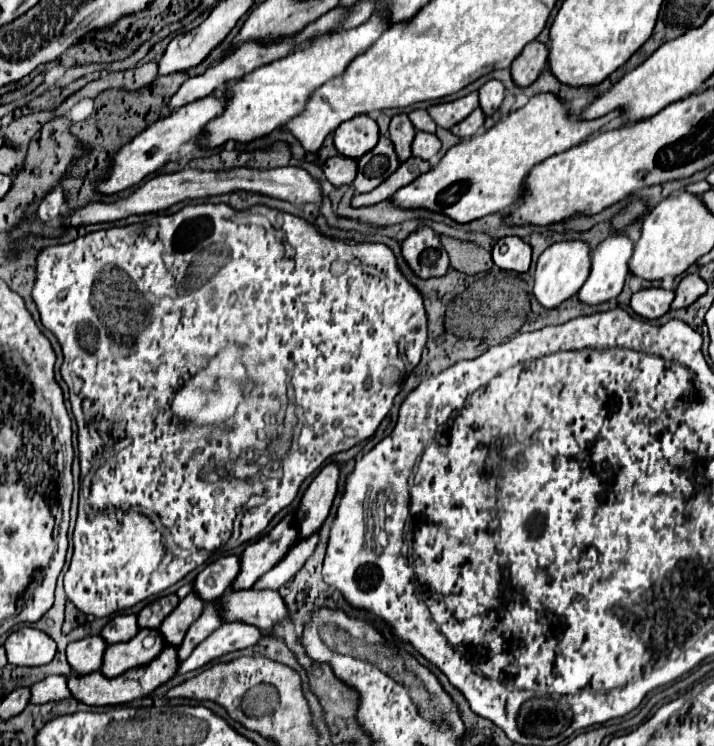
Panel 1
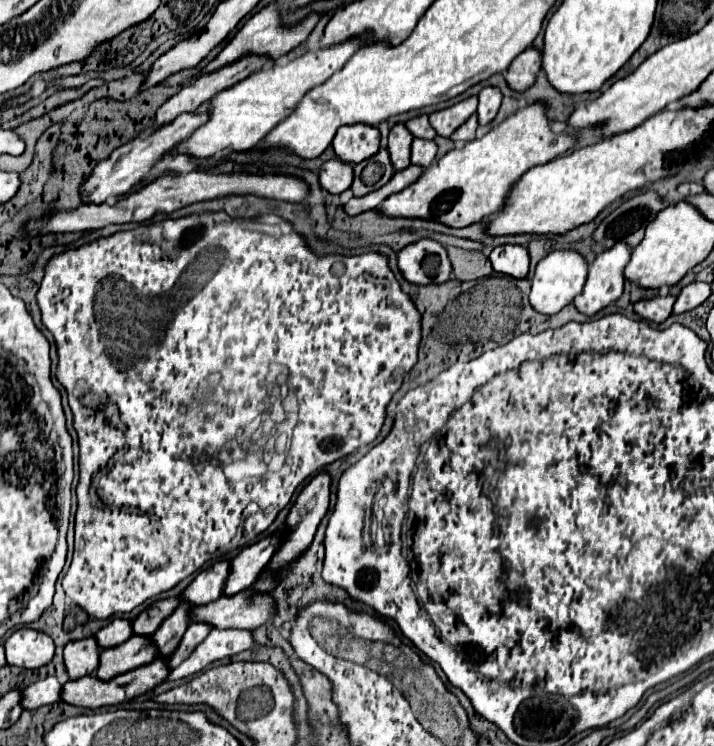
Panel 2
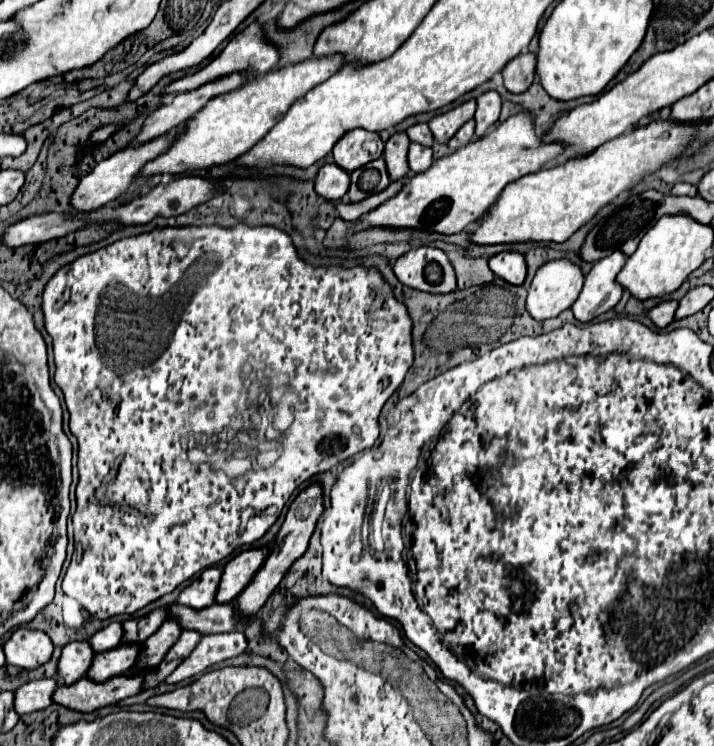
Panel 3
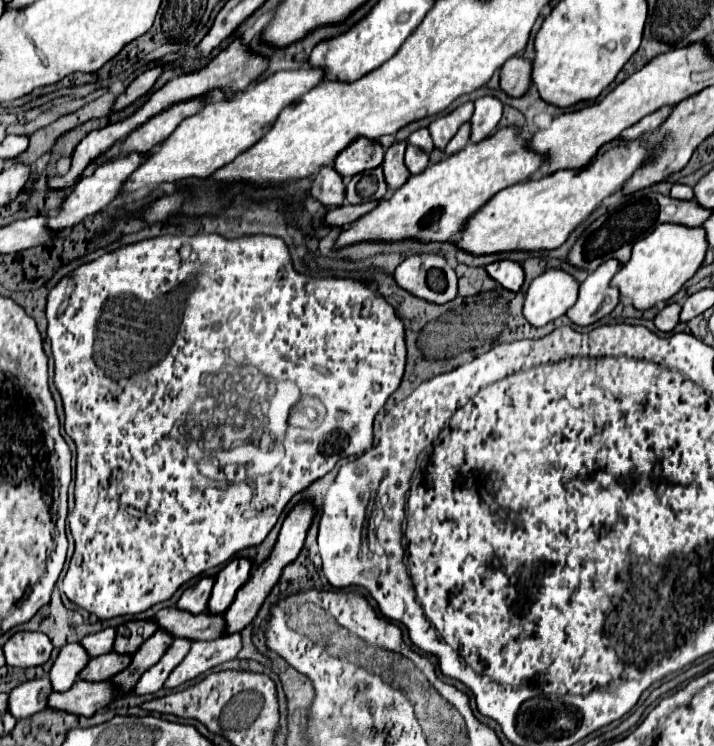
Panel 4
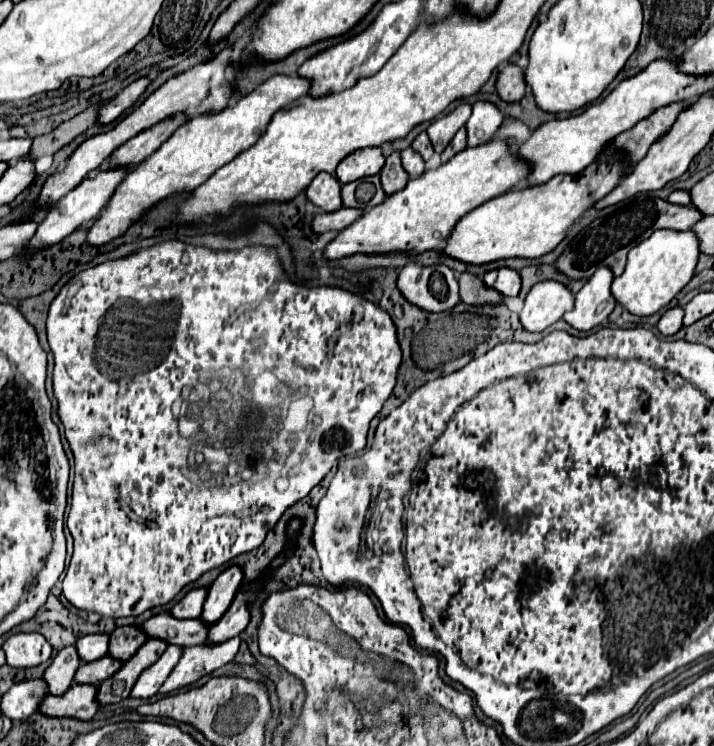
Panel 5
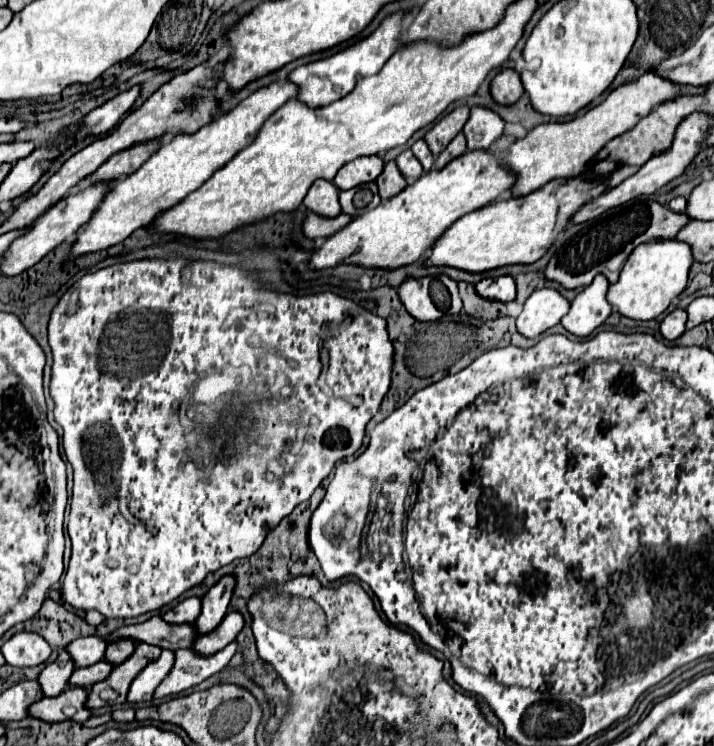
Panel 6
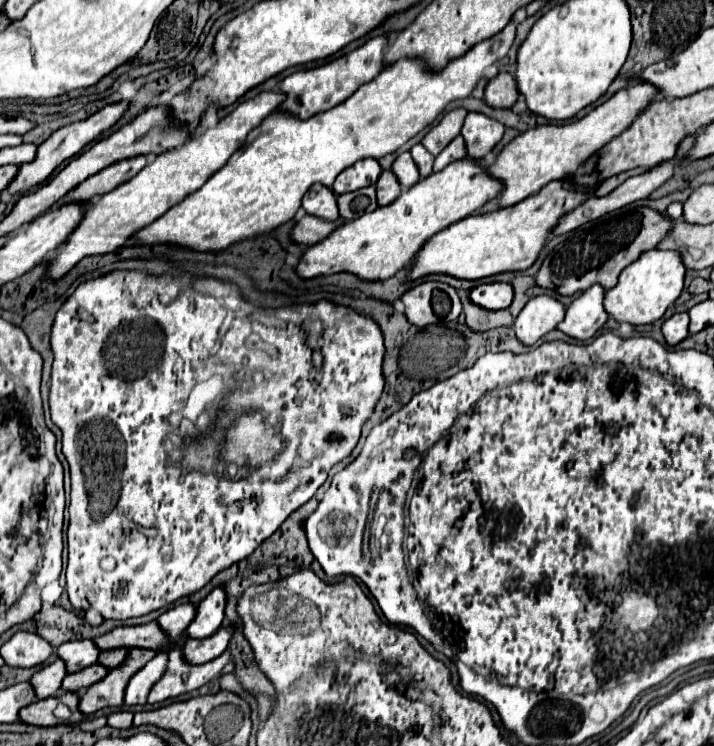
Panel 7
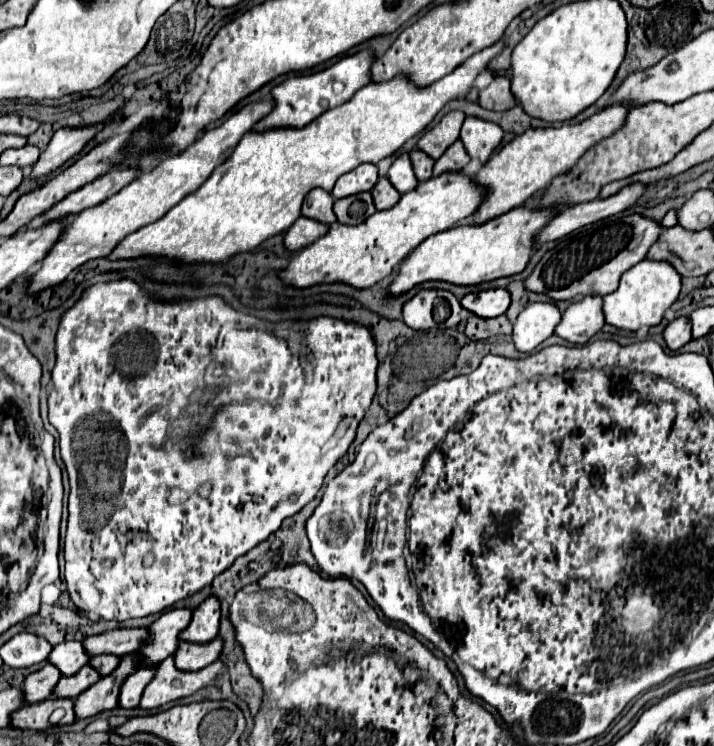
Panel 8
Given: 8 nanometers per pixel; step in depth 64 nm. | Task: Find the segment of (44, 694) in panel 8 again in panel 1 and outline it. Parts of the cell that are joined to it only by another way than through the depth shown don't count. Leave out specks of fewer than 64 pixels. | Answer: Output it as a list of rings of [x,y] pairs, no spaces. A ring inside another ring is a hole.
[[[88,636],[84,640],[72,642],[66,648],[66,656],[70,666],[74,668],[74,672],[78,674],[90,674],[90,672],[98,672],[102,668],[102,660],[104,660],[104,652],[106,640],[102,636]]]

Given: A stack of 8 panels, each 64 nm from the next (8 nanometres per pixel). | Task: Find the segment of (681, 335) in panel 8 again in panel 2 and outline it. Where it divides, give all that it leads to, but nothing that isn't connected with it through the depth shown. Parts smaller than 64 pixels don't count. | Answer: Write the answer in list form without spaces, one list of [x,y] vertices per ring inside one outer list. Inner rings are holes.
[[[652,296],[648,300],[638,300],[634,304],[634,312],[640,314],[644,320],[650,320],[650,322],[664,322],[670,312],[672,312],[672,306],[674,306],[674,296]]]

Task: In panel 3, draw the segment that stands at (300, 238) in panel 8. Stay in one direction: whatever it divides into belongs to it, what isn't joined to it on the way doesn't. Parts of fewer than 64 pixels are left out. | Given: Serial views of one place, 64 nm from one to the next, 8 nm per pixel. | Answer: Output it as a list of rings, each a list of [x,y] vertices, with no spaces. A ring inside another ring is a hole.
[[[394,180],[394,182],[390,182],[390,186],[388,186],[386,190],[378,192],[378,194],[372,194],[372,196],[364,198],[362,202],[348,202],[348,204],[338,202],[338,206],[336,206],[336,208],[338,208],[338,216],[344,218],[344,220],[362,218],[364,214],[368,214],[370,210],[374,210],[376,206],[380,206],[384,200],[388,200],[388,198],[392,198],[396,192],[400,192],[404,184],[406,184],[406,180]]]

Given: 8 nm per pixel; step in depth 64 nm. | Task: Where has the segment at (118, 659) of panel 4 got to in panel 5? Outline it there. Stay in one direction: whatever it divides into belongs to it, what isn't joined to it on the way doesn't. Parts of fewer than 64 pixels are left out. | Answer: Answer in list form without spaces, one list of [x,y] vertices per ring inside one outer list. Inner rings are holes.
[[[104,656],[102,660],[94,660],[94,662],[84,662],[76,676],[74,682],[82,682],[82,684],[102,684],[106,678],[114,676],[120,668],[124,666],[122,660],[116,660],[112,656]]]

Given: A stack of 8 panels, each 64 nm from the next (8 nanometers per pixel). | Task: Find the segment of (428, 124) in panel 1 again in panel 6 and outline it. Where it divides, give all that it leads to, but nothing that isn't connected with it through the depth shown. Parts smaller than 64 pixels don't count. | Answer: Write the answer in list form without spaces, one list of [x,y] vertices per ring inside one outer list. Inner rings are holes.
[[[420,138],[420,140],[416,140],[414,144],[412,144],[412,148],[410,148],[412,152],[414,152],[414,156],[422,162],[422,166],[424,166],[424,170],[430,170],[430,166],[432,166],[432,152],[430,152],[430,148],[428,148],[428,144],[426,144],[426,140],[424,138]]]

